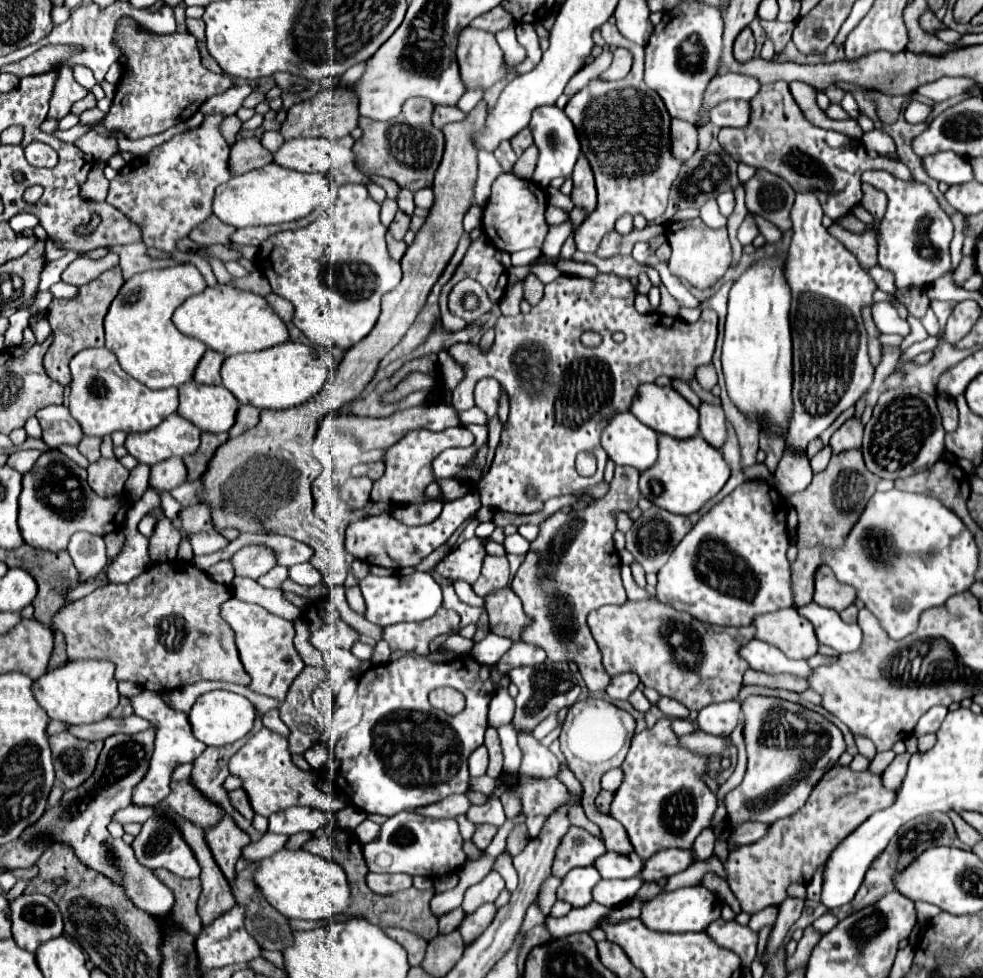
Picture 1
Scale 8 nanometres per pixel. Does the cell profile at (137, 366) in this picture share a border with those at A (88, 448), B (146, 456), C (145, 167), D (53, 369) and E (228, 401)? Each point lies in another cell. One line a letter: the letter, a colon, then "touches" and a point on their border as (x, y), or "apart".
A: apart
B: apart
C: touches (196, 267)
D: touches (107, 312)
E: touches (184, 383)

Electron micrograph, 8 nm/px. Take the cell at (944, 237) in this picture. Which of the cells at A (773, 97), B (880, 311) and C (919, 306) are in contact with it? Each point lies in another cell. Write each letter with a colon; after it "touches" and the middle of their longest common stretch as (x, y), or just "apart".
A: touches (885, 171)
B: apart
C: touches (910, 287)

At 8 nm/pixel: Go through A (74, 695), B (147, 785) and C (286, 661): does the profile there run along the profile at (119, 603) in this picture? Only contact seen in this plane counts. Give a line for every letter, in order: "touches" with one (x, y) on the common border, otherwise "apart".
A: touches (99, 658)
B: touches (151, 690)
C: touches (234, 640)

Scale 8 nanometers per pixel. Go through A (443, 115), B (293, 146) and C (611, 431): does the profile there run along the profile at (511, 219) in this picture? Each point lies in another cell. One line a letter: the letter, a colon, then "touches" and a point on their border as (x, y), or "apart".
A: apart
B: apart
C: apart

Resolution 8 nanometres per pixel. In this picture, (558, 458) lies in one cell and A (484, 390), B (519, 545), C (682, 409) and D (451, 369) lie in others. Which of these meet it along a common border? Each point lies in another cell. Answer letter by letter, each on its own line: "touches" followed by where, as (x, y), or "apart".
A: touches (479, 380)
B: apart
C: touches (637, 390)
D: touches (460, 364)

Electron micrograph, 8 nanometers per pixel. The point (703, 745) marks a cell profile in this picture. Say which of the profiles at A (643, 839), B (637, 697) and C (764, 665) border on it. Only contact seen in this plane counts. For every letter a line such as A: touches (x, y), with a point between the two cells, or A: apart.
A: touches (690, 749)
B: apart
C: apart

